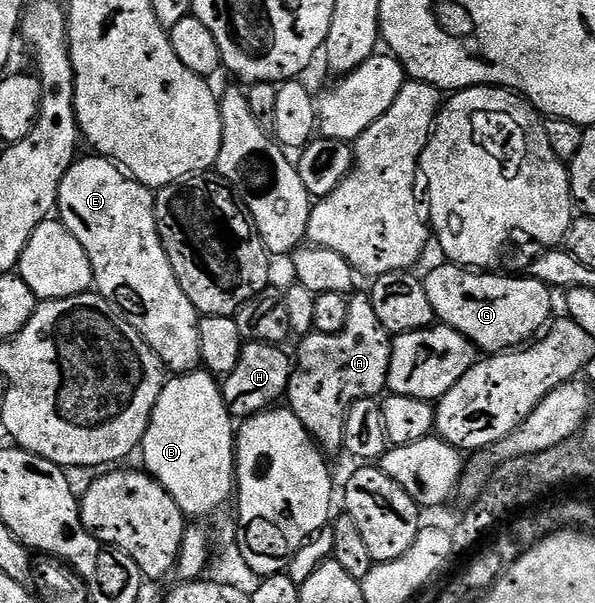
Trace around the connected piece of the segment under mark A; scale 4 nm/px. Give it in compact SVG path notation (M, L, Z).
M354 293L347 304L346 323L334 334L306 334L300 339L301 347L297 350L297 358L293 362L293 374L289 377L287 406L295 416L299 416L299 424L307 428L313 441L321 447L326 455L341 454L345 444L345 421L351 404L357 399L377 398L380 390L389 385L389 361L393 344L389 331L379 324L379 316L375 316L375 308L371 304L368 293Z

